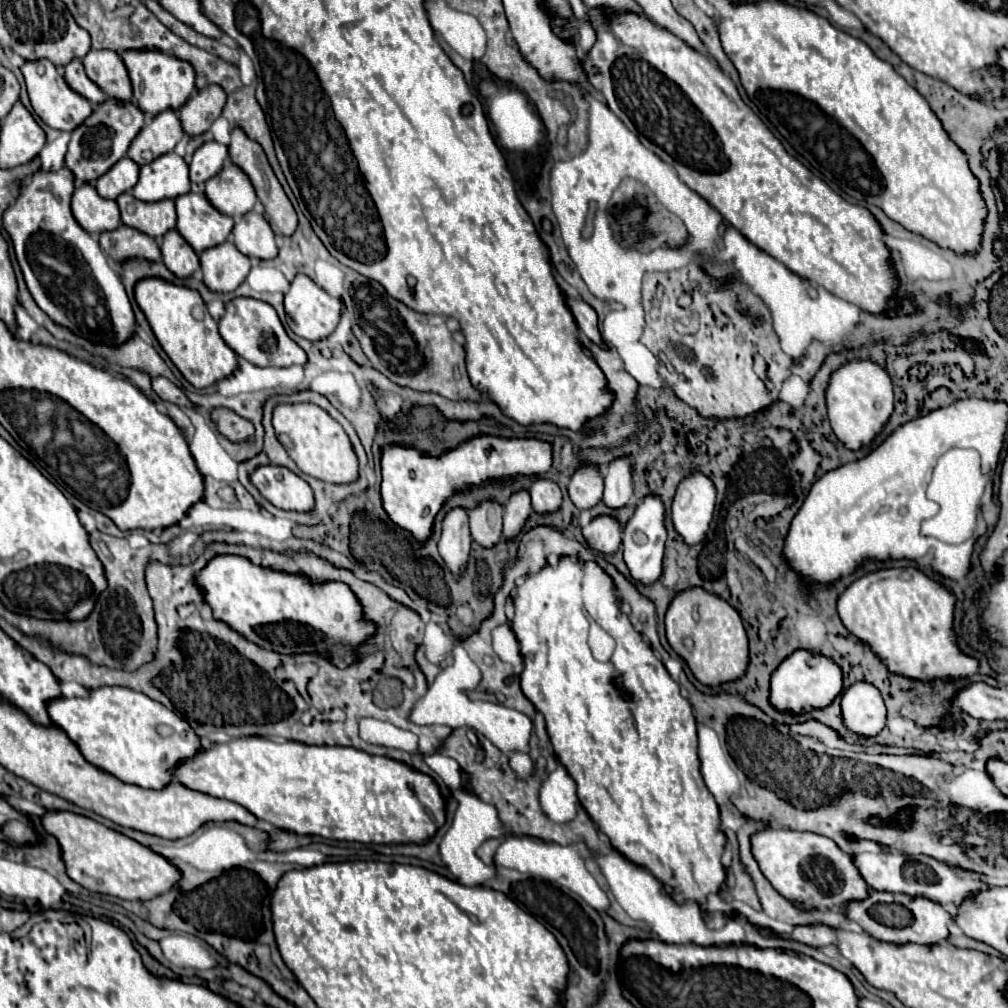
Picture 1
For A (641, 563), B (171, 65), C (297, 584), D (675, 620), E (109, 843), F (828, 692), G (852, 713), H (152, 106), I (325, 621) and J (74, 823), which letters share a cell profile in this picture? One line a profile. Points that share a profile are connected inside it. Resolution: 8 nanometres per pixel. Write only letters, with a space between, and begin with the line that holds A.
A
B H
C I
D
E J
F
G

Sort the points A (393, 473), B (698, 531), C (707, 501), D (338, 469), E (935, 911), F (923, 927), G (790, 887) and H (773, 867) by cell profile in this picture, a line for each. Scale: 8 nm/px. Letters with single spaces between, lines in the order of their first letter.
A
B C
D
E F
G H

